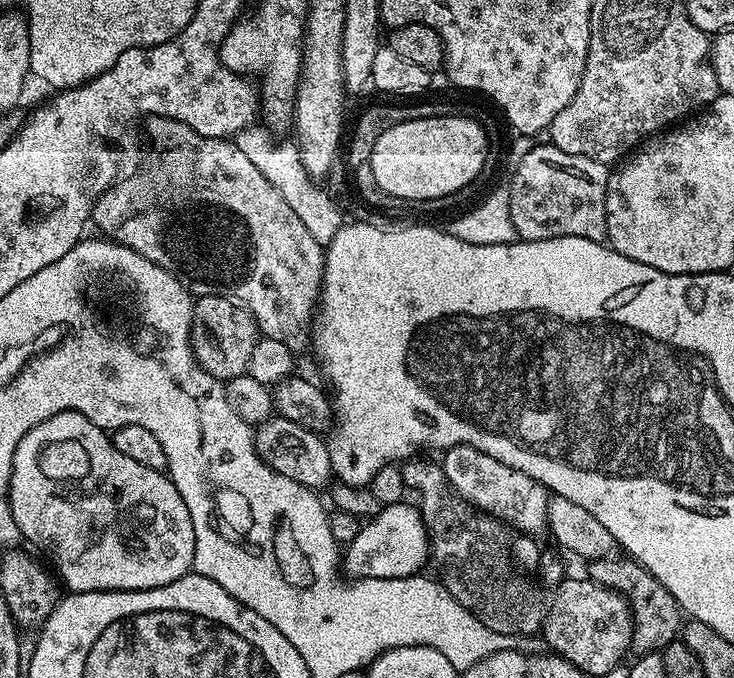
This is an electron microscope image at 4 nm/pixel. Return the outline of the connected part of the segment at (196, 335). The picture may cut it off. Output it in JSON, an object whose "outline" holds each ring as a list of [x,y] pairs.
{"outline":[[[197,296],[192,306],[192,353],[200,368],[227,382],[245,375],[258,339],[256,320],[240,304],[225,296]]]}

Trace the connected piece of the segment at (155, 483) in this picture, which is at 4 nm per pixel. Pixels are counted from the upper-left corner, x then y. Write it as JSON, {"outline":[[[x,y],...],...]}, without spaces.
{"outline":[[[63,412],[46,418],[34,430],[30,430],[18,442],[12,459],[12,473],[8,483],[8,505],[14,514],[14,522],[18,526],[21,537],[29,540],[36,548],[41,548],[56,563],[55,571],[69,593],[73,592],[141,592],[147,588],[166,586],[178,578],[192,572],[194,562],[194,526],[190,518],[190,510],[186,502],[182,502],[182,494],[174,486],[172,477],[154,470],[150,466],[142,466],[142,462],[134,462],[134,458],[126,458],[112,444],[111,435],[105,429],[94,426],[90,418],[80,412]]]}

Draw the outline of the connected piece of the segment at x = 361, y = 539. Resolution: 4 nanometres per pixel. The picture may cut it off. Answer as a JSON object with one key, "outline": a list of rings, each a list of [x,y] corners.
{"outline":[[[408,502],[398,504],[386,504],[381,507],[376,516],[367,522],[361,523],[358,530],[358,538],[350,542],[342,552],[342,568],[351,579],[365,580],[366,578],[406,578],[415,576],[420,568],[430,560],[430,545],[428,543],[428,531],[424,525],[424,519],[420,516],[419,507],[408,505]]]}

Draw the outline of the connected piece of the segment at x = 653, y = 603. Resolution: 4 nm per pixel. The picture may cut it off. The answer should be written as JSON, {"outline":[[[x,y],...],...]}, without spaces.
{"outline":[[[609,554],[597,560],[587,561],[587,579],[593,580],[616,592],[623,592],[628,598],[628,605],[632,608],[632,647],[636,654],[645,652],[660,652],[671,640],[677,639],[682,632],[682,609],[677,604],[674,594],[654,578],[640,565],[637,560],[627,555]]]}

